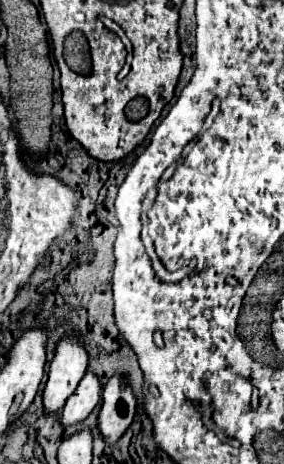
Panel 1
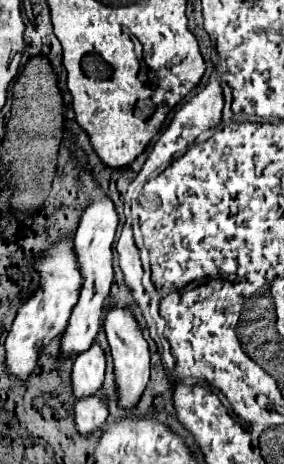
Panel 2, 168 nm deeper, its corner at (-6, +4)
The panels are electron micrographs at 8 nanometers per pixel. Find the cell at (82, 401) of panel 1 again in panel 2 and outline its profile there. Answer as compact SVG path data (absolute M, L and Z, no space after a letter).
M98 341L84 353L78 353L72 367L72 389L76 397L100 391L104 381L104 351Z

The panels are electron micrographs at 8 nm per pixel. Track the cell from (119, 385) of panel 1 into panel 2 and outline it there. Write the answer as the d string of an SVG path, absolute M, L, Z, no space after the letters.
M116 303L108 305L108 311L102 319L112 357L114 357L114 375L116 375L116 385L118 385L118 395L120 395L120 405L124 407L134 407L148 383L150 377L150 353L148 353L148 343L142 337L142 329L138 321L134 319L132 311L126 307L120 307Z

